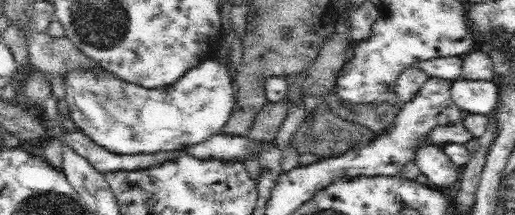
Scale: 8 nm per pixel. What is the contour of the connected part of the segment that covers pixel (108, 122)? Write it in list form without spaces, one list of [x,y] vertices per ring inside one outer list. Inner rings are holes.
[[[211,58],[194,66],[172,85],[148,89],[98,67],[98,71],[70,70],[65,76],[65,90],[69,117],[84,135],[112,153],[136,155],[158,151],[182,150],[186,146],[206,141],[222,132],[234,109],[235,91],[232,66],[227,59]]]

